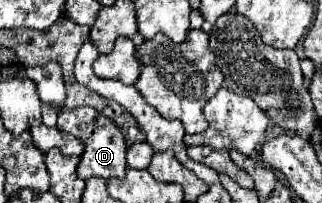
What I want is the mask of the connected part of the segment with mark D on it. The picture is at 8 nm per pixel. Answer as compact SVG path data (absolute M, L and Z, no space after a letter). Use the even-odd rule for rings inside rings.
M78 107L74 111L60 111L58 113L58 123L56 127L64 133L74 135L84 143L84 153L78 163L78 177L80 179L90 179L90 177L102 177L102 179L112 179L112 177L122 177L126 171L126 141L120 129L106 117L102 117L96 109L92 107Z

